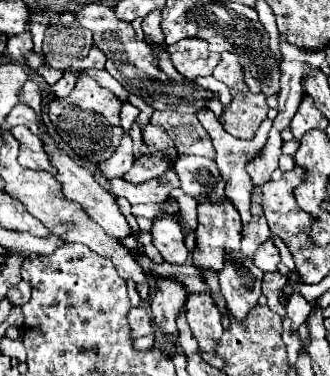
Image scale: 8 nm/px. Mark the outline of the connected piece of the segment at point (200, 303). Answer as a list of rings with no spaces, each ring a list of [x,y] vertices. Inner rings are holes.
[[[210,293],[188,295],[186,321],[200,349],[206,353],[214,353],[214,347],[218,345],[218,339],[222,335],[222,321],[220,321],[220,311],[214,305]]]

